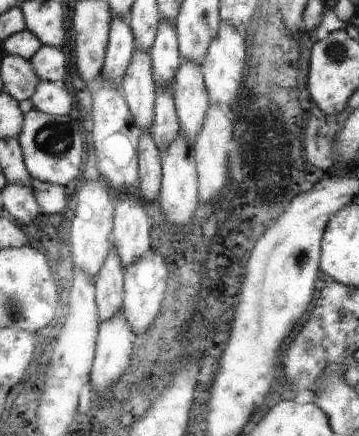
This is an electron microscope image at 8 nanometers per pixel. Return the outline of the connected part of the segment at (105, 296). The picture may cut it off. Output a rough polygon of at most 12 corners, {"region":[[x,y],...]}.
{"region":[[110,248],[95,277],[100,321],[123,311],[125,269]]}

